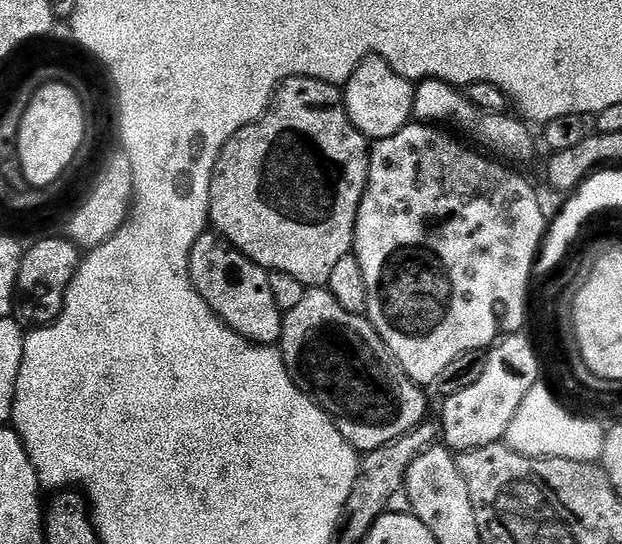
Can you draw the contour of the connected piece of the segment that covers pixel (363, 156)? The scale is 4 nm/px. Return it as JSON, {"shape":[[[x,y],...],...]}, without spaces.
{"shape":[[[301,75],[293,79],[287,79],[285,83],[281,83],[277,87],[276,94],[272,96],[268,108],[253,123],[246,125],[238,133],[234,133],[234,137],[230,137],[230,141],[221,149],[210,181],[208,218],[211,230],[215,234],[221,235],[231,247],[242,252],[246,258],[254,261],[265,271],[286,273],[289,277],[302,281],[305,289],[310,287],[327,288],[330,281],[330,272],[336,268],[337,262],[342,261],[342,257],[353,254],[354,251],[356,218],[358,217],[358,209],[364,196],[364,190],[368,184],[369,154],[370,140],[351,123],[344,104],[344,92],[337,84],[318,81],[317,79],[307,79]]]}

